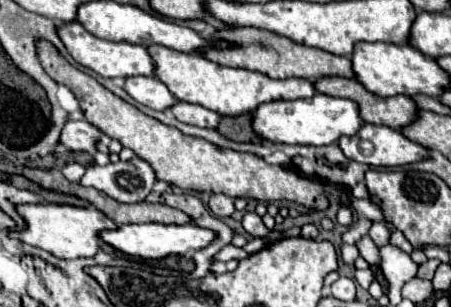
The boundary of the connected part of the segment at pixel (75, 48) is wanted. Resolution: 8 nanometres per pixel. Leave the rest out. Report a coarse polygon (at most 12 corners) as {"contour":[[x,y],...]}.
{"contour":[[58,29],[72,59],[102,77],[152,77],[146,45],[94,37]]}

